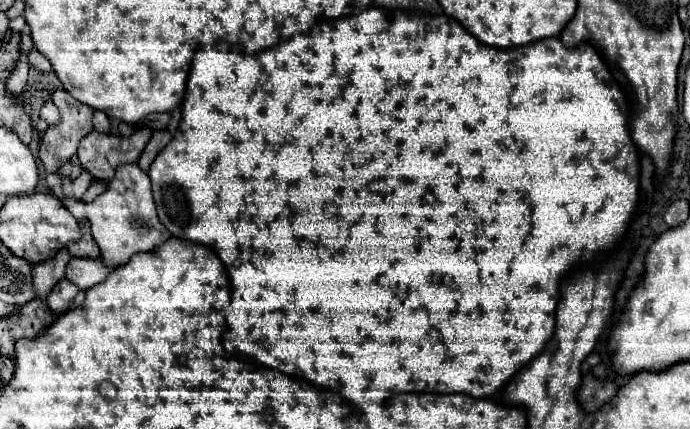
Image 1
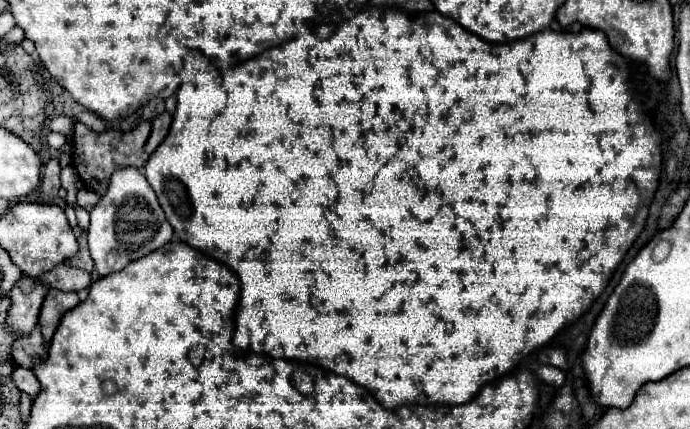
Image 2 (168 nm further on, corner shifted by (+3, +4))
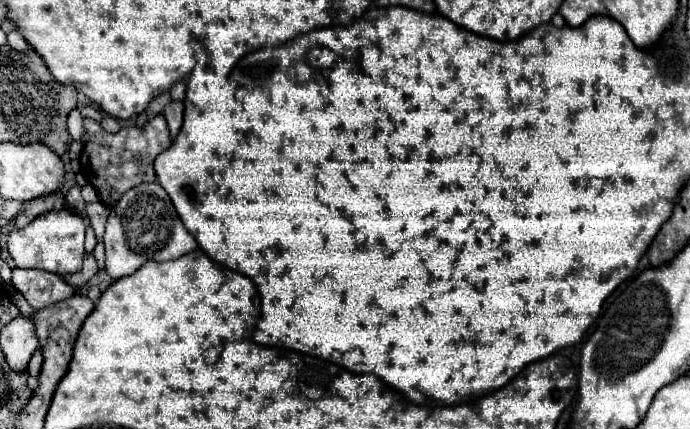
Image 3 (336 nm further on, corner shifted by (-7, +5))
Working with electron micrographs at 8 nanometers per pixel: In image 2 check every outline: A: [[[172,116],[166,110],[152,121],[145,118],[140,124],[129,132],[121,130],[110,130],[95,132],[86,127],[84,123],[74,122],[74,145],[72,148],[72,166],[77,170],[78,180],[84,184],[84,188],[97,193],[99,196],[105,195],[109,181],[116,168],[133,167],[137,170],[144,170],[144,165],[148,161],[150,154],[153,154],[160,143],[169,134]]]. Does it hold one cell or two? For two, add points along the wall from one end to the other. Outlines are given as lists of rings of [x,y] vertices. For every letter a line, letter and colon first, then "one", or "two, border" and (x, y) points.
A: two, border (151, 121), (150, 133), (145, 143), (145, 151), (149, 154)

